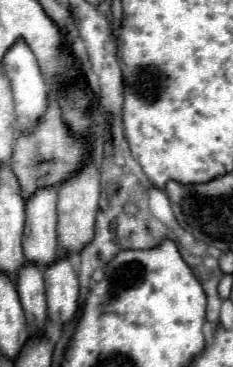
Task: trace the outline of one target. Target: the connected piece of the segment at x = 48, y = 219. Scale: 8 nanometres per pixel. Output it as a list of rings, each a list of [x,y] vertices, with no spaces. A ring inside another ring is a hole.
[[[42,188],[26,202],[26,230],[24,230],[24,256],[38,260],[42,268],[58,256],[56,244],[56,188]]]

